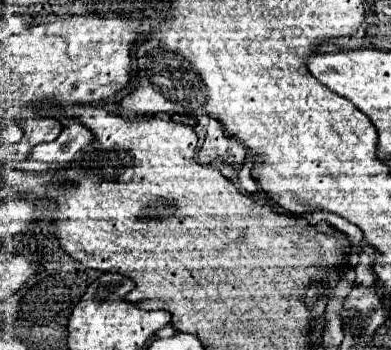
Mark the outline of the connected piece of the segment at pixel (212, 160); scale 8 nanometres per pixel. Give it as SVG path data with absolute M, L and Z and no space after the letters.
M211 120L207 126L207 136L205 142L199 150L197 160L201 164L217 164L223 162L231 168L241 168L241 164L245 162L245 148L241 148L241 144L237 144L237 140L229 140L229 136L225 136L225 132L221 132L221 124L217 124L217 120Z

